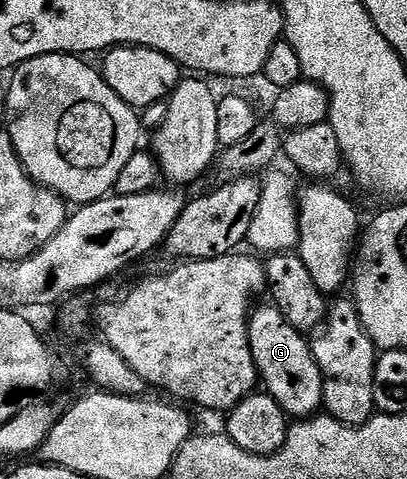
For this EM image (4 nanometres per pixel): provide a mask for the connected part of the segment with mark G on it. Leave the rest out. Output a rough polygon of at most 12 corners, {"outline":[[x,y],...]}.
{"outline":[[274,304],[254,310],[249,347],[291,419],[323,409],[311,341]]}

